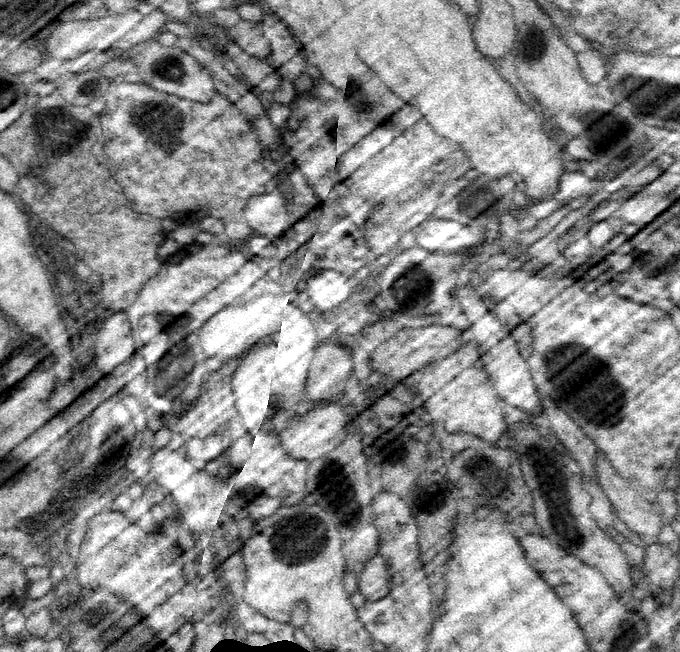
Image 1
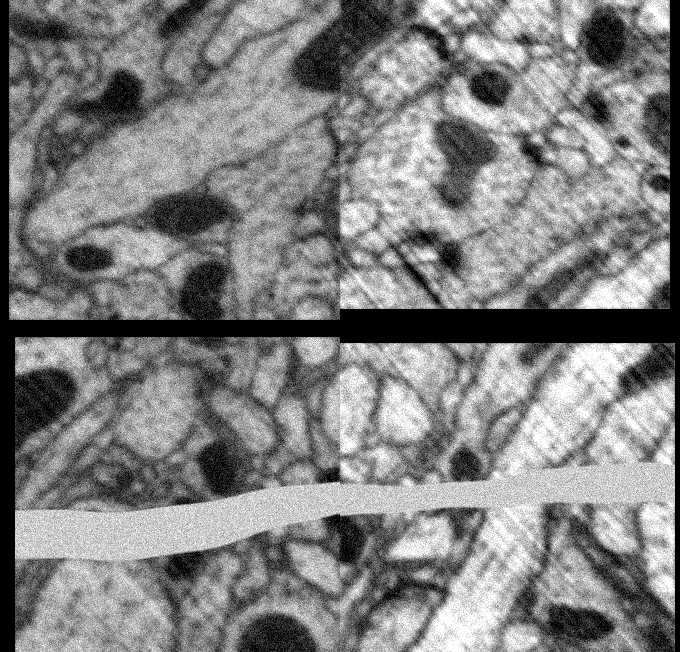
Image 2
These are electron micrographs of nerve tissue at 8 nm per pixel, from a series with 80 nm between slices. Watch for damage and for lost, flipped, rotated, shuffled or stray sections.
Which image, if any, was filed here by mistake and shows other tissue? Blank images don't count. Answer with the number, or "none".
none

